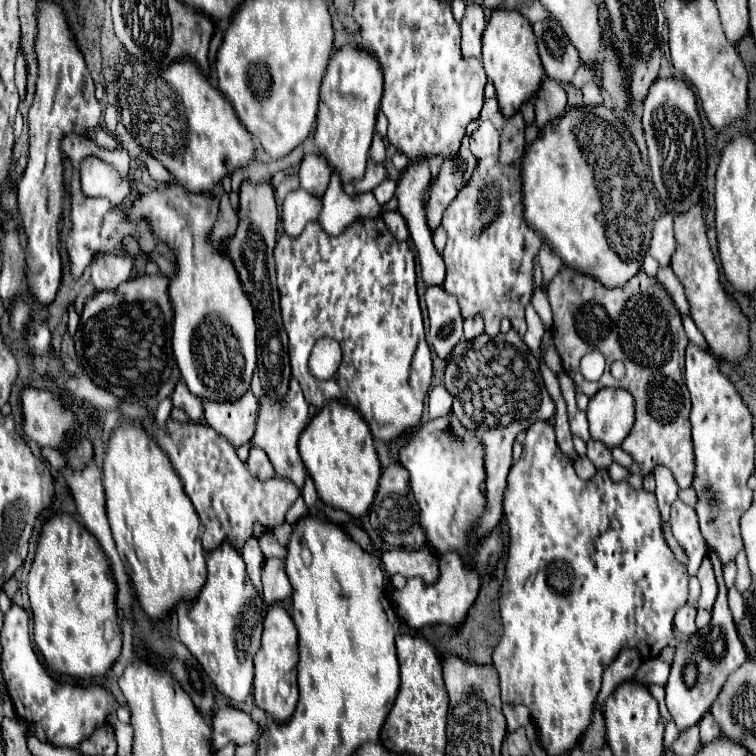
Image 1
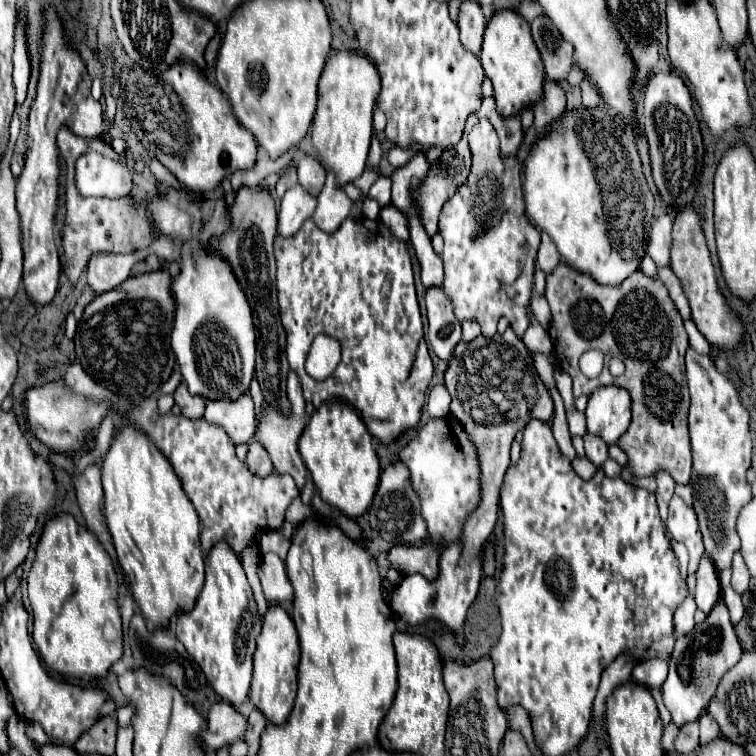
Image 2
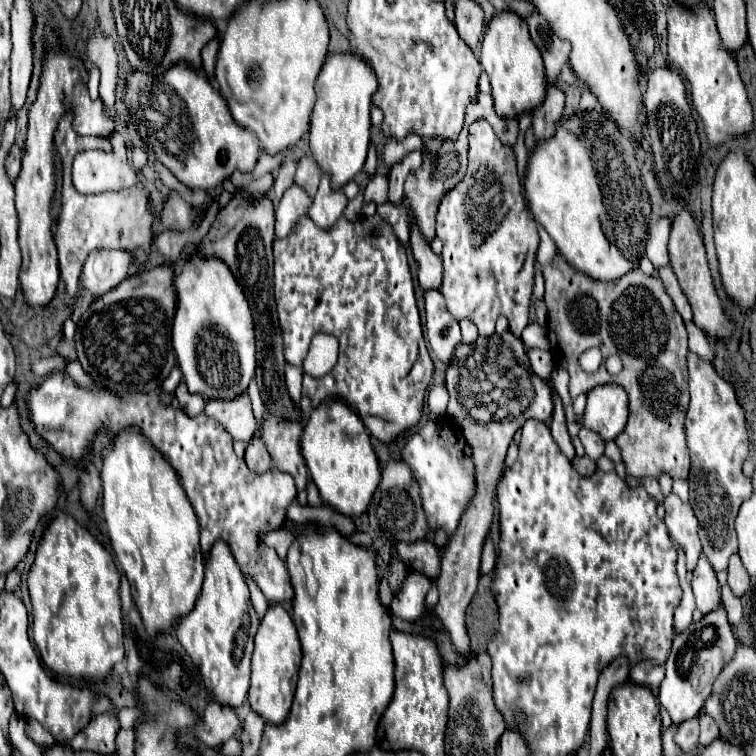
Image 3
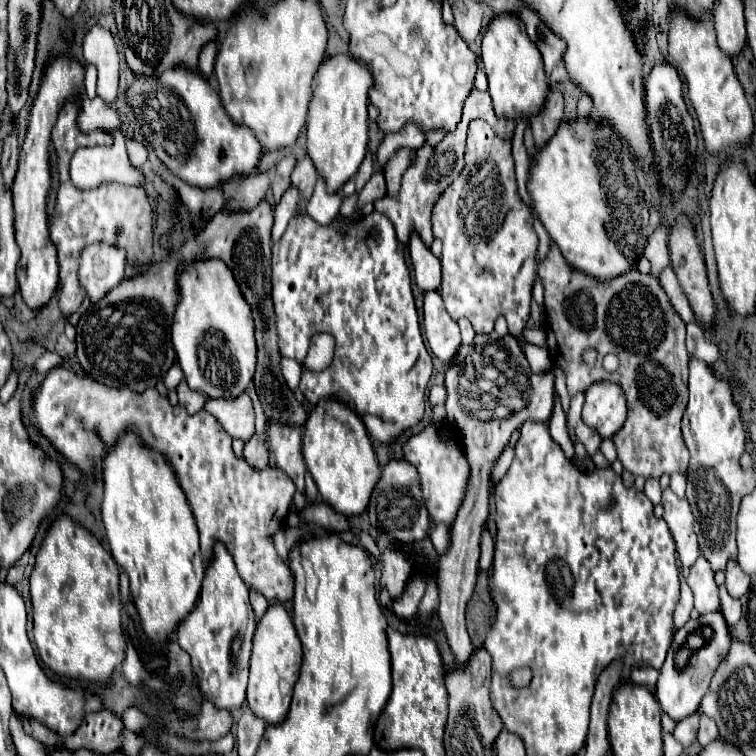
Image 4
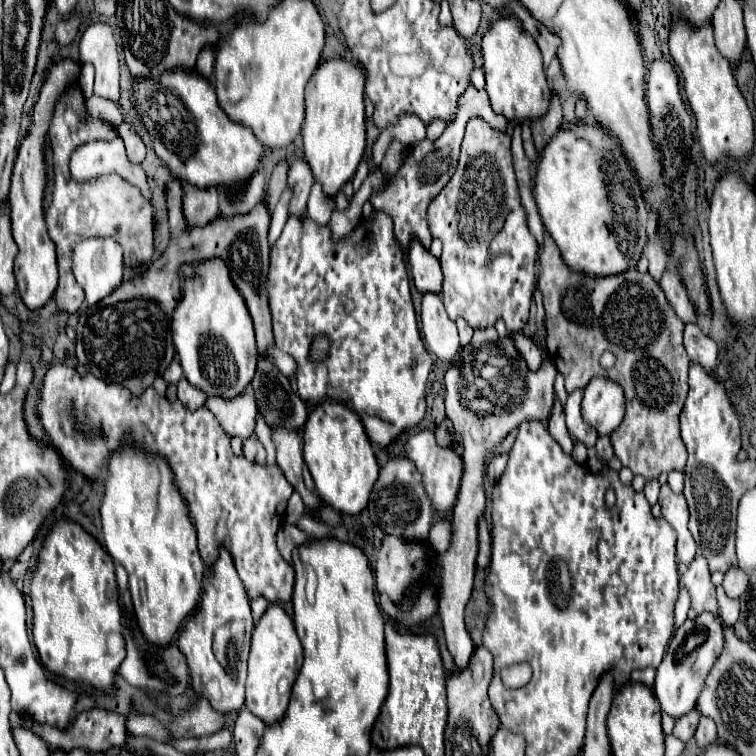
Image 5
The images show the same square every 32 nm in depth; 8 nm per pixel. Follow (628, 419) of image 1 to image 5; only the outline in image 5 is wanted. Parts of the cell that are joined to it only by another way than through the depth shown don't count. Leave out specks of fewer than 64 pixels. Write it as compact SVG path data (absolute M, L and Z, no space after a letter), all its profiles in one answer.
M592 378L584 388L582 416L600 436L610 436L624 418L622 388L608 378Z

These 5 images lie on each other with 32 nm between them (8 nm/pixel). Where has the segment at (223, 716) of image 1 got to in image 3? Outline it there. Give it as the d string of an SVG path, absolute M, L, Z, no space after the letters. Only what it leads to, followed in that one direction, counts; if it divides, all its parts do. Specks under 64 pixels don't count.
M210 702L204 710L204 720L196 726L194 736L210 748L220 746L230 738L238 738L242 732L242 720L228 706Z

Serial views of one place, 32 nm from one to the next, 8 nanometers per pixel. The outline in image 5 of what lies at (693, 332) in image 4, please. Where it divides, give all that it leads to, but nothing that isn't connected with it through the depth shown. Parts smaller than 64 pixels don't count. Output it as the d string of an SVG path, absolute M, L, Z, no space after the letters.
M686 324L684 346L692 362L698 362L706 368L706 372L712 372L712 368L716 366L718 348L716 342L710 340L706 334L702 334L702 330L696 324Z

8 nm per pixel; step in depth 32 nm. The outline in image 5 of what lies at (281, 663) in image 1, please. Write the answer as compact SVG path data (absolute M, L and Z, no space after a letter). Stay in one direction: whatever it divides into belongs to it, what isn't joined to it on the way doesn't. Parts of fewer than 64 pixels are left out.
M270 604L252 632L252 648L248 658L248 680L246 680L246 708L266 724L282 720L288 708L286 703L300 670L300 664L302 664L302 644L296 636L294 622L278 604Z

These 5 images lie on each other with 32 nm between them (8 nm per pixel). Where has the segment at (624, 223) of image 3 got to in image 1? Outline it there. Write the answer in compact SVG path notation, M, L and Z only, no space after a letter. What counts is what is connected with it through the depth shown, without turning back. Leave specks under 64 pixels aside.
M580 106L580 108L570 108L560 116L560 120L552 120L548 128L540 132L540 136L530 144L522 158L522 196L524 196L524 220L526 224L540 234L540 238L550 246L550 250L560 256L562 264L566 268L572 268L576 272L584 272L586 276L592 276L600 280L604 286L622 286L628 278L632 278L644 262L648 244L650 244L650 232L652 232L652 222L654 222L654 212L656 212L656 198L652 196L652 188L646 180L646 170L642 162L642 154L638 150L638 144L630 132L630 128L620 120L612 108L608 106Z

